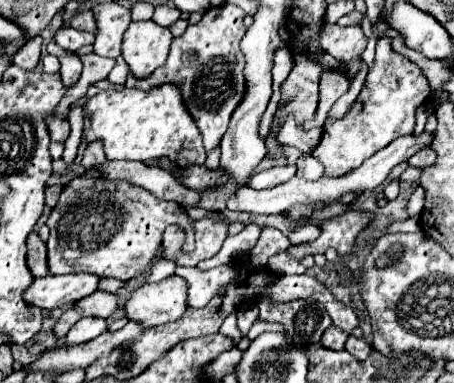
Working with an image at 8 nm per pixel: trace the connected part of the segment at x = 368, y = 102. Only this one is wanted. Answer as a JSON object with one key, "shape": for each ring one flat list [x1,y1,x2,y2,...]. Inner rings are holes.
{"shape":[[388,35,378,37,374,65,368,71,366,83,358,99,350,105,344,117,326,119,322,127,322,139,312,151,312,157,316,157,324,165,326,177,346,175,348,171,360,167,368,157,372,157,378,149,386,147,396,137,412,135,416,125,416,111,430,97,432,89,422,69,404,55,398,55,392,49,392,39]]}

